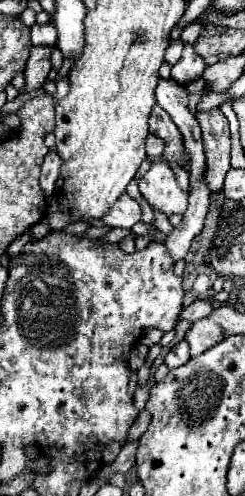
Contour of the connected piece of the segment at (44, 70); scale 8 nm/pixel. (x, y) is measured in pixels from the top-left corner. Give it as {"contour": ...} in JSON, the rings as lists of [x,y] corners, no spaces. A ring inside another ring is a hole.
{"contour":[[[32,46],[26,68],[24,68],[24,90],[20,94],[34,92],[44,86],[50,72],[50,56],[47,46]]]}

